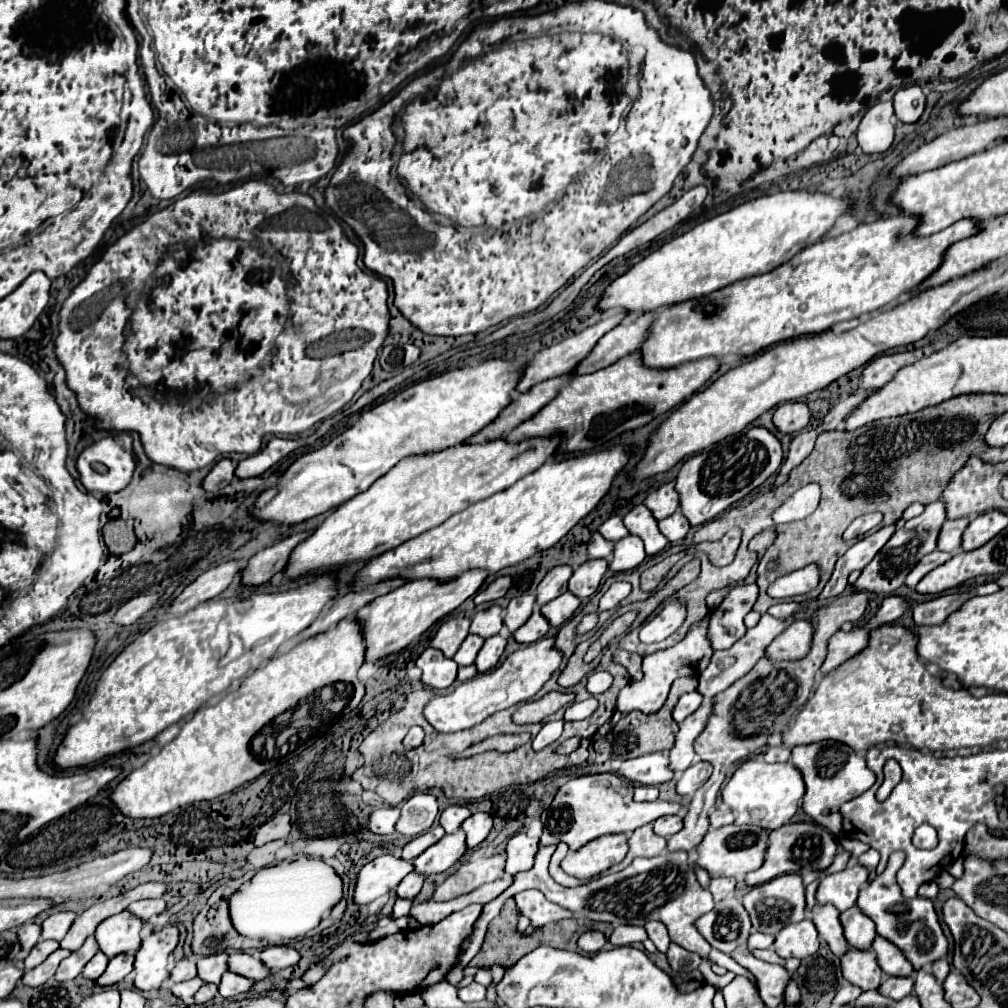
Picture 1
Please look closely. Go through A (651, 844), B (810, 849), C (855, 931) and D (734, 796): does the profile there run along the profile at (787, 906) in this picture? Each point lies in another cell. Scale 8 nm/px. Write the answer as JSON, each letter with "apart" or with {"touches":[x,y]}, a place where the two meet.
{"A":"apart","B":{"touches":[777,876]},"C":"apart","D":"apart"}

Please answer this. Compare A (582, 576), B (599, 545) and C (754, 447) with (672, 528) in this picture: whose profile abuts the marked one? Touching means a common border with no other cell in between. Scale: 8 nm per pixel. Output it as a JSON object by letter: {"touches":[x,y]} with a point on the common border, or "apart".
{"A":"apart","B":"apart","C":{"touches":[685,517]}}

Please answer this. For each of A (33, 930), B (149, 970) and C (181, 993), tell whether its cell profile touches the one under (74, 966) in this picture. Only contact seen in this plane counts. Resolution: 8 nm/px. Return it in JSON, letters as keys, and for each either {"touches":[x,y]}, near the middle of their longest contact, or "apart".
{"A":"apart","B":"apart","C":"apart"}

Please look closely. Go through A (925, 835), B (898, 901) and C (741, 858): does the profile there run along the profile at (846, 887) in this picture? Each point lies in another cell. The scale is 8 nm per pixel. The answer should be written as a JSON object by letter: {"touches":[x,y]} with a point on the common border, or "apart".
{"A":"apart","B":{"touches":[860,892]},"C":"apart"}

